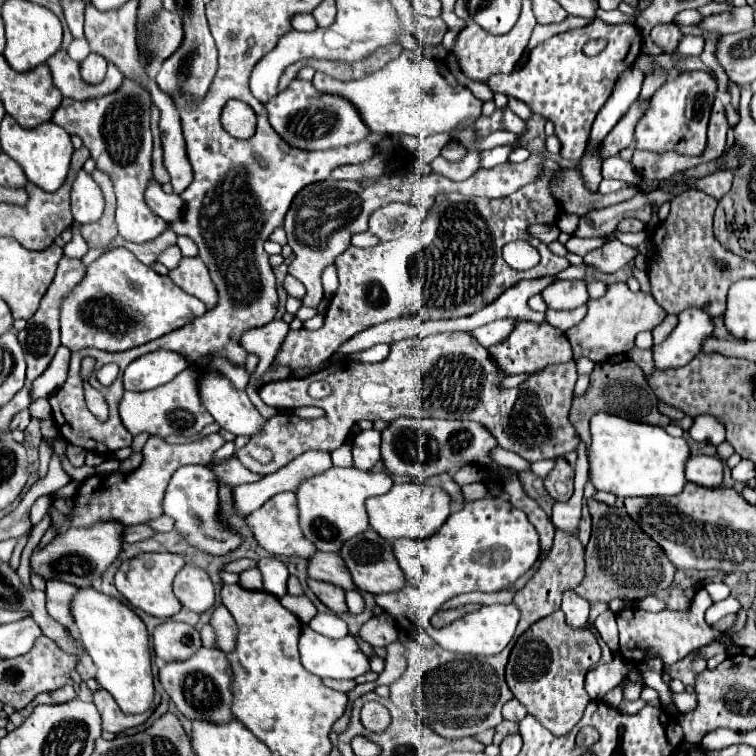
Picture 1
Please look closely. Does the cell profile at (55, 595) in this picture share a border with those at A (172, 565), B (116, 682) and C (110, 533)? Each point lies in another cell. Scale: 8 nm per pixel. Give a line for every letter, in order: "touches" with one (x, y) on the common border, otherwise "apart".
A: apart
B: touches (71, 609)
C: touches (65, 581)

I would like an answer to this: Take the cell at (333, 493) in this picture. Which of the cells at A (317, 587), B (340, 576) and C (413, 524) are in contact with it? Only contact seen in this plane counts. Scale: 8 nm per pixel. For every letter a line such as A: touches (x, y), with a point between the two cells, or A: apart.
A: apart
B: touches (328, 552)
C: touches (370, 497)

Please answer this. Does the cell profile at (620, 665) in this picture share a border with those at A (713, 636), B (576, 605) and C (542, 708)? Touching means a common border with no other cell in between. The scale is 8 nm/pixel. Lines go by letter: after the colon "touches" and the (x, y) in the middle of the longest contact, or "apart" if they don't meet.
A: touches (626, 659)
B: apart
C: touches (584, 683)

